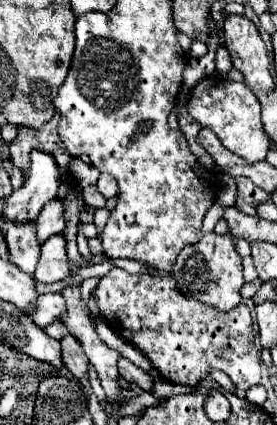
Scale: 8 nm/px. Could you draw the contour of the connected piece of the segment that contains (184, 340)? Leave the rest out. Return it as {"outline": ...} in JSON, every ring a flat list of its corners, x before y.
{"outline":[[112,267,102,277,94,295,108,325,144,351,164,379,180,385,198,385,210,375,210,369,220,369,232,379,240,399,252,385,260,383,260,357,254,345,250,309,244,303,228,313,220,313,184,297,176,289,174,277,132,275,118,267]]}

